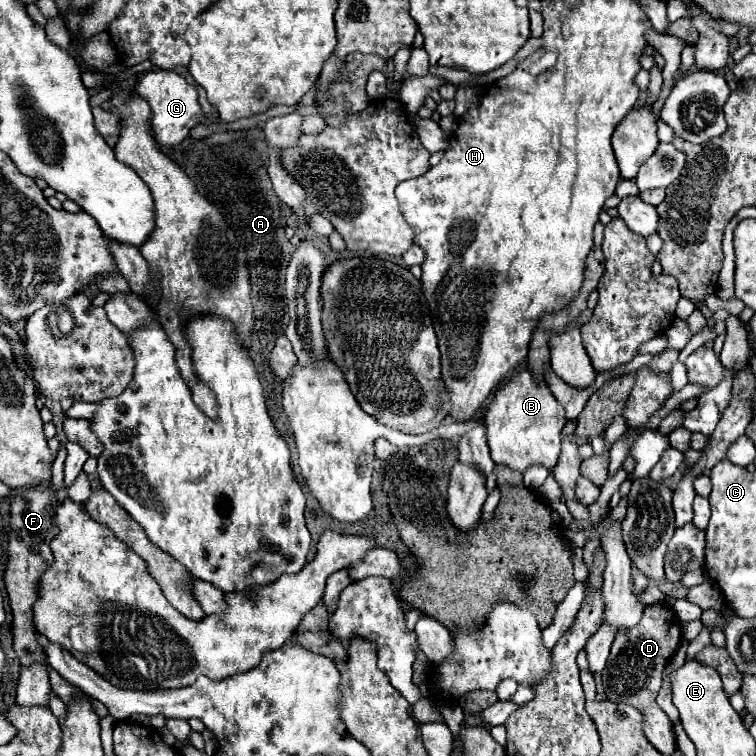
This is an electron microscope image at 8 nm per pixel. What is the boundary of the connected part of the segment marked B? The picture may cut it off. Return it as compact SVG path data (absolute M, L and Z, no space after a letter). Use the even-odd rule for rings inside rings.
M530 368L516 372L494 392L484 422L490 454L496 464L504 464L520 472L524 472L530 464L554 468L560 456L560 430L566 424L564 406L554 398L542 378L536 380Z

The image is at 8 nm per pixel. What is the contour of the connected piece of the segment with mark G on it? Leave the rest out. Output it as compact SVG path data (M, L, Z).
M150 70L142 74L136 82L134 92L150 104L150 130L158 146L176 146L180 144L192 126L198 124L202 108L198 104L198 92L182 76L172 70Z

